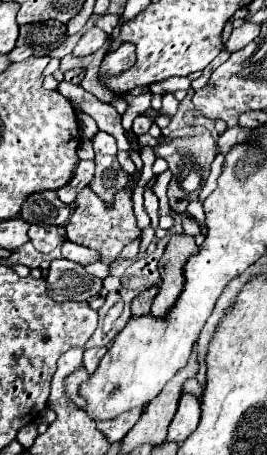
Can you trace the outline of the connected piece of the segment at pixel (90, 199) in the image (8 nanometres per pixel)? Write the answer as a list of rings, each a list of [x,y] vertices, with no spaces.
[[[84,187],[74,201],[74,213],[66,225],[68,239],[72,243],[78,243],[78,245],[84,245],[88,249],[98,251],[100,261],[104,265],[110,265],[128,243],[138,239],[138,225],[136,225],[136,215],[134,215],[132,207],[134,207],[132,189],[128,189],[128,187],[120,189],[114,195],[112,203],[100,199],[90,187]]]

